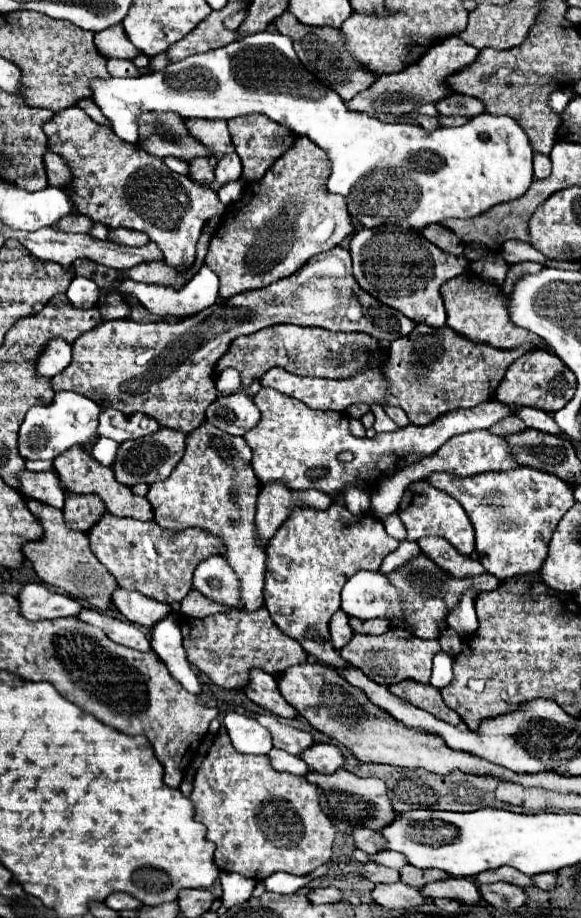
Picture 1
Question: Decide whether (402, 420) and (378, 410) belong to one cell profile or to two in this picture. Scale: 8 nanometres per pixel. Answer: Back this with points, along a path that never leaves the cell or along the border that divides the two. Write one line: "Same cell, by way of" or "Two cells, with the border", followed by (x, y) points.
Two cells, with the border (385, 406), (384, 410), (386, 411), (386, 414), (396, 423), (396, 426), (398, 426), (399, 429)

